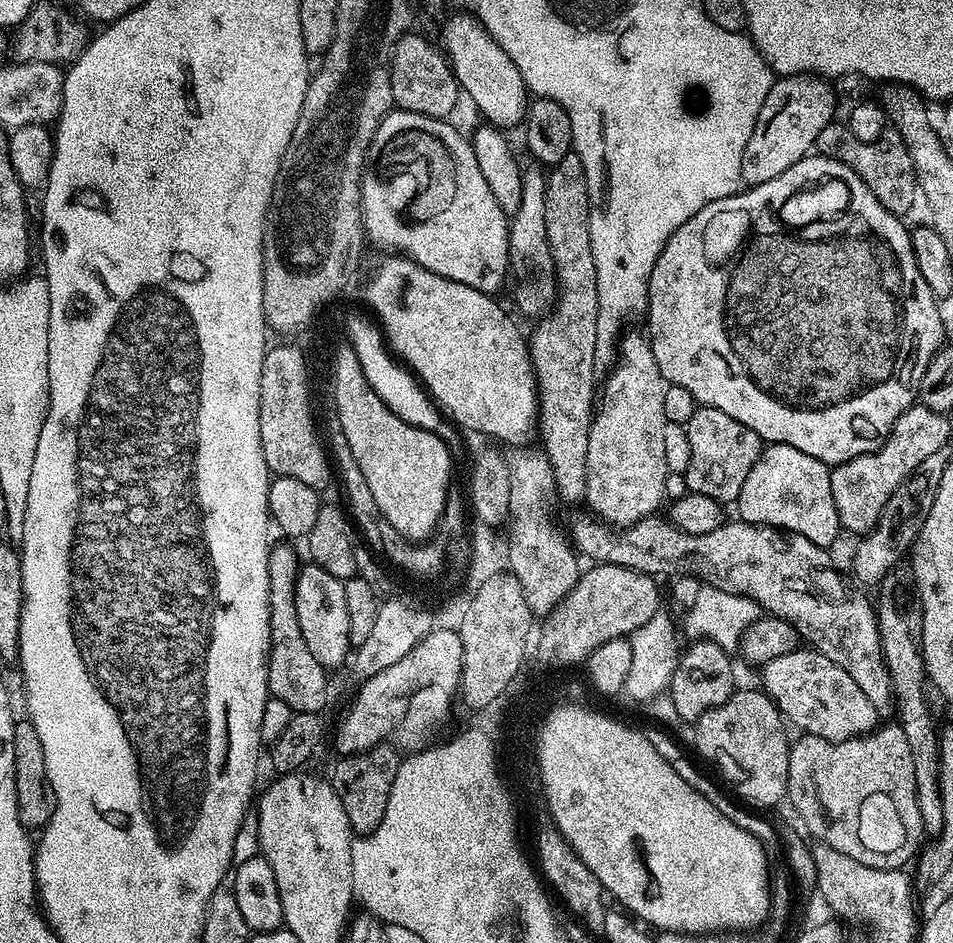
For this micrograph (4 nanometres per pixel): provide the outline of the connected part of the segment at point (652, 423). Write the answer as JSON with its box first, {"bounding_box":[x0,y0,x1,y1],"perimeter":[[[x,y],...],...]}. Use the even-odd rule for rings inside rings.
{"bounding_box":[584,332,669,528],"perimeter":[[[632,332],[627,335],[625,333],[618,344],[617,357],[613,363],[613,366],[609,369],[610,374],[604,384],[602,384],[600,395],[595,407],[592,424],[590,428],[590,441],[587,447],[587,474],[586,474],[586,490],[584,491],[585,503],[589,504],[589,508],[599,519],[605,523],[618,528],[628,528],[630,525],[634,525],[639,521],[644,520],[650,515],[655,515],[660,509],[661,502],[665,501],[665,482],[668,477],[669,470],[666,464],[665,457],[665,445],[664,445],[664,426],[667,424],[667,420],[663,413],[663,395],[667,388],[667,380],[664,375],[658,369],[658,362],[654,359],[654,354],[650,343],[640,333],[640,335]]]}

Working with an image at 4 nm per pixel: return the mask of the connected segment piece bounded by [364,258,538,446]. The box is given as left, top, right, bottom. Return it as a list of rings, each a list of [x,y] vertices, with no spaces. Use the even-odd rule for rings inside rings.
[[[384,258],[380,284],[366,285],[364,296],[391,351],[415,373],[432,400],[461,429],[469,428],[492,440],[512,444],[508,446],[524,446],[531,436],[533,439],[538,428],[538,397],[528,340],[496,298],[462,282],[442,278],[407,258]]]

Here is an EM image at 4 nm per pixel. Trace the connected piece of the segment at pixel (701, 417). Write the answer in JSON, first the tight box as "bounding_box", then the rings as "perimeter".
{"bounding_box":[683,407,762,505],"perimeter":[[[697,407],[694,418],[687,424],[690,442],[690,462],[683,472],[683,478],[688,483],[689,492],[704,494],[706,498],[714,498],[721,505],[731,505],[742,490],[742,482],[746,482],[746,474],[758,462],[762,451],[760,435],[750,426],[742,426],[723,407]]]}

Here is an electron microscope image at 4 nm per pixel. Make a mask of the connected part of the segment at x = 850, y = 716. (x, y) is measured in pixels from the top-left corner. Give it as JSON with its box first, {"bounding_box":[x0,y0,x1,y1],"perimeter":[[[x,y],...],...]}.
{"bounding_box":[762,646,878,740],"perimeter":[[[800,646],[795,651],[782,654],[781,657],[774,658],[768,664],[763,665],[764,684],[762,691],[767,694],[774,703],[780,715],[784,717],[789,725],[801,728],[801,733],[809,736],[817,736],[823,740],[839,740],[849,736],[866,736],[877,727],[878,713],[874,706],[870,706],[870,698],[862,694],[862,689],[842,666],[830,662],[824,652],[817,652],[811,646]]]}

